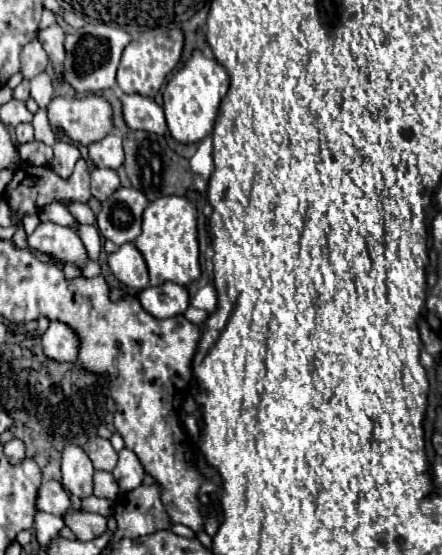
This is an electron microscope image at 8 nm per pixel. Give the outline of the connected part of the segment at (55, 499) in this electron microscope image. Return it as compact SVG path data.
M42 481L36 495L36 511L64 517L68 509L70 509L70 499L64 487L58 481Z

